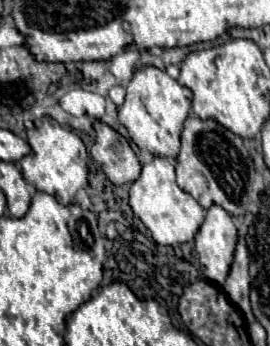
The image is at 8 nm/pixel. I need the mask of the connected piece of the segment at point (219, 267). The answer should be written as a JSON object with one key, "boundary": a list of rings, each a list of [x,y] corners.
{"boundary":[[[218,204],[206,210],[206,218],[194,236],[194,248],[198,252],[204,278],[222,286],[230,270],[230,258],[234,258],[234,242],[238,240],[232,216]]]}

